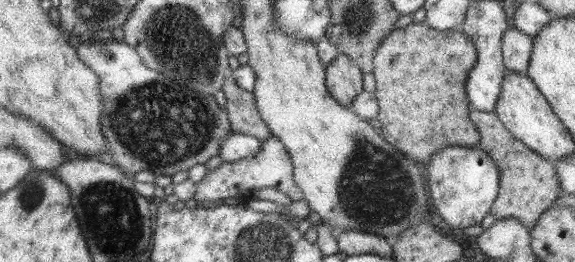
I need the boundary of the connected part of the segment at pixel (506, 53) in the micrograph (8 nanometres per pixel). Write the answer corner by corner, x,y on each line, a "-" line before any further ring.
507,28
501,38
500,46
502,64
506,71
526,76
532,52
532,38
516,29

